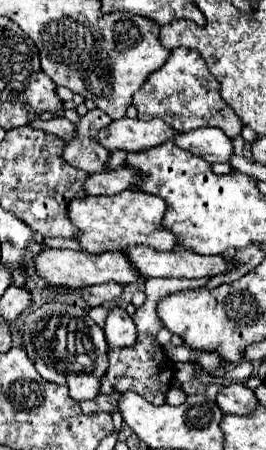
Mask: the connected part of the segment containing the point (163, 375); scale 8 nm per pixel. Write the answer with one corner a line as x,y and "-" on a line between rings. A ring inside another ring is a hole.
148,278
146,280
146,302
136,310
134,324
138,330
138,340
136,340
136,348
114,348
108,350
108,358
110,358
110,366
108,372
104,374
104,384
100,386
100,394
124,394
124,392
136,392
140,394
144,400
148,400
150,404
166,404
166,392
172,386
172,378
174,378
174,364
170,362
170,358
164,354
164,350
156,344
156,334
162,328
162,320
156,312
156,306
160,300
164,300
166,296
180,292
180,290
188,290
188,288
198,288
204,286
208,280
200,278
200,280
180,280
180,278

